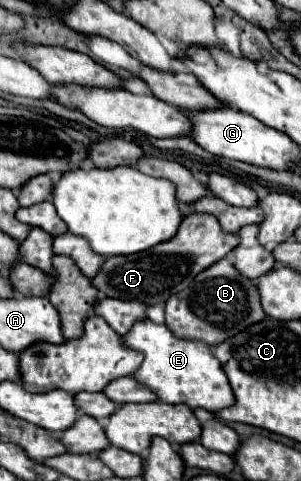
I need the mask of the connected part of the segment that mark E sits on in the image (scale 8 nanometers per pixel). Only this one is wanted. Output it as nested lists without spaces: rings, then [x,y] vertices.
[[[149,318],[137,320],[129,334],[121,336],[121,342],[143,354],[143,362],[133,372],[133,378],[157,394],[157,400],[167,404],[187,404],[189,408],[205,408],[209,412],[219,412],[221,408],[233,404],[235,398],[229,380],[205,342],[175,338],[167,326],[155,324]]]

